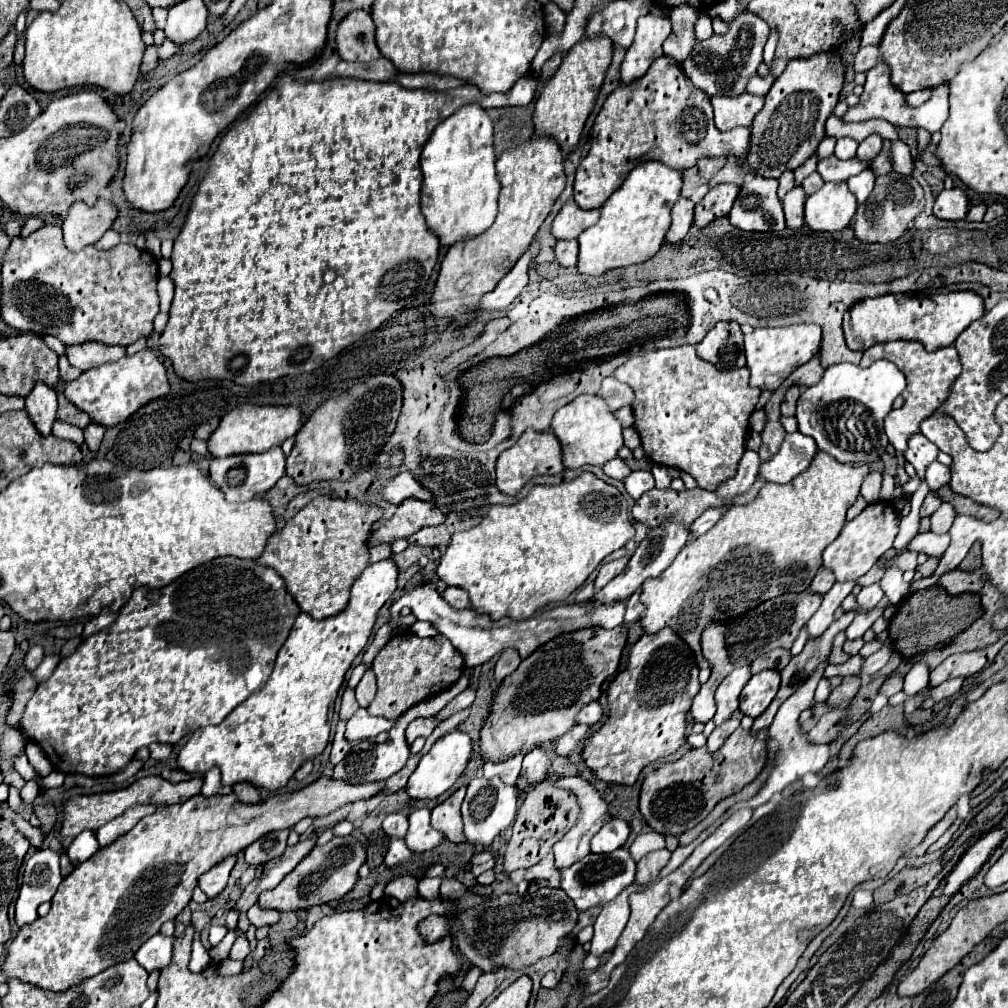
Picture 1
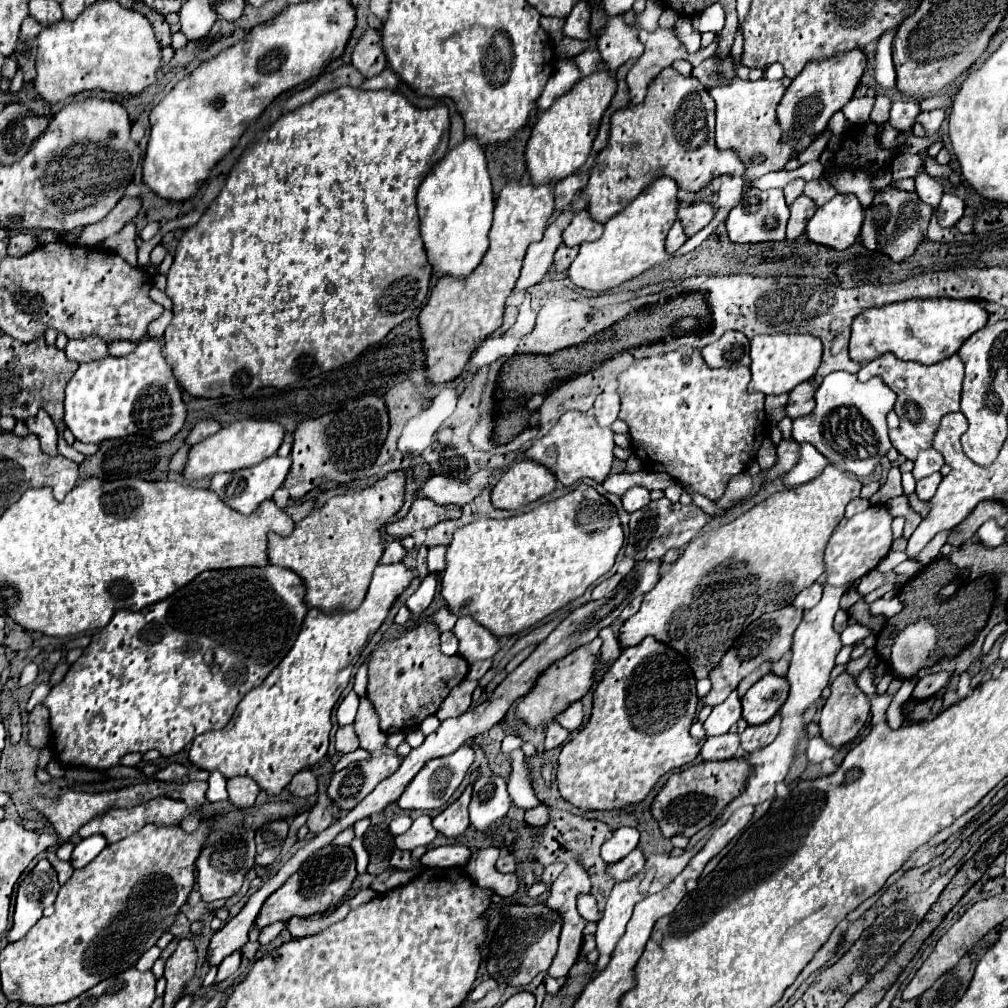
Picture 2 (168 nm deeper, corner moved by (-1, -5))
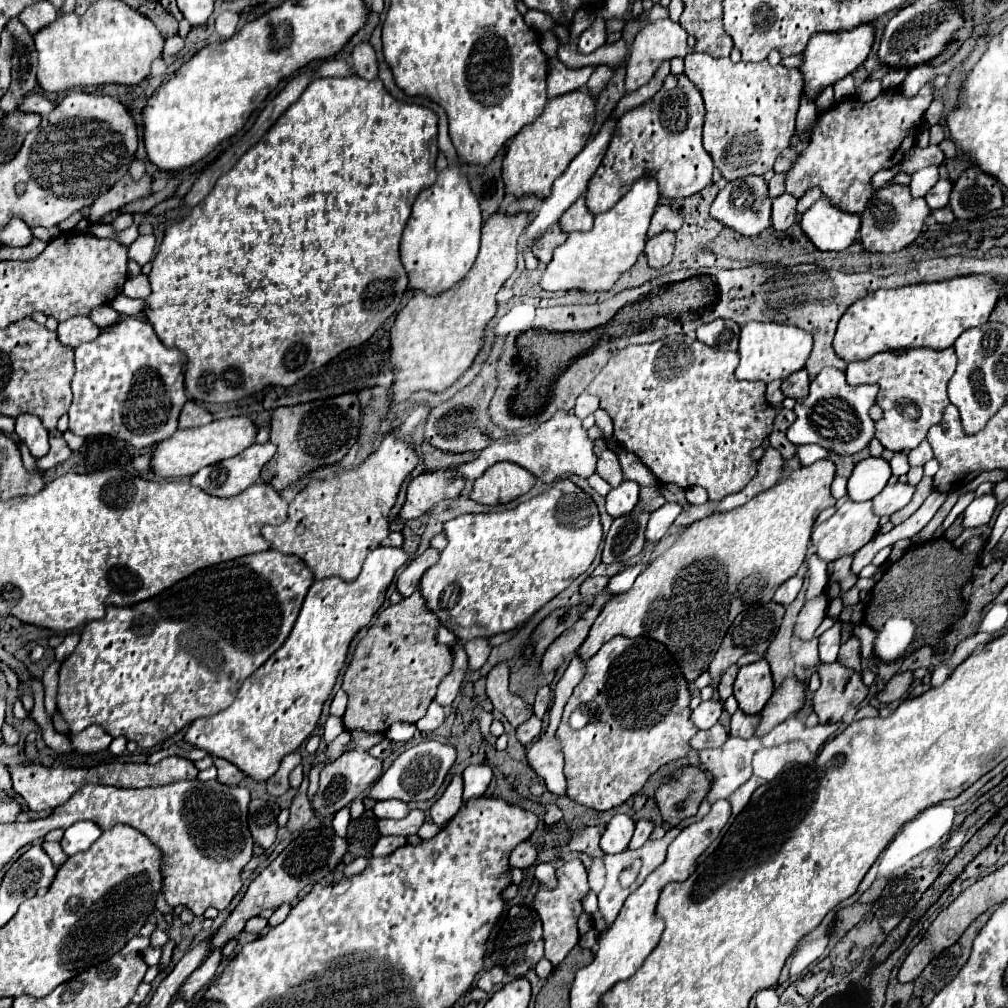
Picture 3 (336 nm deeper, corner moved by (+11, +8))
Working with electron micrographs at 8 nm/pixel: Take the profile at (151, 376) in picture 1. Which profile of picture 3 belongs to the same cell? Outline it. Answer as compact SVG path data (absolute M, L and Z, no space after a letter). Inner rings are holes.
M121 316L113 326L103 328L95 340L75 348L75 376L71 382L73 402L67 412L69 430L77 436L113 436L125 440L133 448L147 448L165 440L177 430L179 412L187 400L183 374L179 372L179 364L183 362L183 354L175 348L163 346L147 320ZM167 366L177 366L173 378L167 374Z

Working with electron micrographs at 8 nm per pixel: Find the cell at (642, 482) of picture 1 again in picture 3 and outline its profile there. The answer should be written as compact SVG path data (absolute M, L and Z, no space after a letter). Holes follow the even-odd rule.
M623 480L619 488L607 494L607 514L611 518L621 518L625 514L631 514L637 500L639 500L639 484Z

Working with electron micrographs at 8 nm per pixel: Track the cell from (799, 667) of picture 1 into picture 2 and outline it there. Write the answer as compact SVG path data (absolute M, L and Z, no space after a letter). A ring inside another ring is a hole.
M777 713L773 719L761 723L761 725L749 725L743 733L741 733L741 747L751 753L757 747L765 747L769 745L777 733L779 733L779 723L781 723L781 713Z

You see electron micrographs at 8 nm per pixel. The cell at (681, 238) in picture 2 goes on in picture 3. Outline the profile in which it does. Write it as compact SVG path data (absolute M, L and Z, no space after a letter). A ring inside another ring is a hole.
M673 232L653 236L651 240L647 240L647 246L645 246L647 264L651 268L667 266L673 258L673 248L675 248L675 234Z

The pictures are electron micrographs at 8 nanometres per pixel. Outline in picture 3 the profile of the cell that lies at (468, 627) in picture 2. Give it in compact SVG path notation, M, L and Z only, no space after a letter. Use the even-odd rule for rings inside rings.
M487 638L469 640L469 642L465 642L465 652L467 652L467 660L469 660L469 666L467 666L465 676L469 676L471 672L477 672L487 662L487 656L491 652L489 640Z

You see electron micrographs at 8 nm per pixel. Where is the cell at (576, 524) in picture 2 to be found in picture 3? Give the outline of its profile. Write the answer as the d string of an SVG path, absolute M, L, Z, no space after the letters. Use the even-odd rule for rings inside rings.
M559 480L549 492L521 502L513 510L463 514L453 518L445 526L445 536L449 544L441 552L441 558L433 570L427 570L427 574L421 578L419 590L425 606L439 618L441 626L451 630L461 642L467 642L471 638L491 638L495 634L513 630L531 618L551 598L563 592L595 560L603 540L603 530L593 498L571 480Z

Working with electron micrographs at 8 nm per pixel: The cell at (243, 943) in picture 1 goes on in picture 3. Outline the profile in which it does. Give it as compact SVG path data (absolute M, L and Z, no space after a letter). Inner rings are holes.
M221 950L211 952L211 954L207 956L207 960L183 982L183 986L181 986L179 992L177 992L177 998L179 998L179 1000L185 1000L185 1002L191 1000L193 994L195 994L199 988L203 988L205 984L209 984L209 980L213 978L219 962L221 962Z

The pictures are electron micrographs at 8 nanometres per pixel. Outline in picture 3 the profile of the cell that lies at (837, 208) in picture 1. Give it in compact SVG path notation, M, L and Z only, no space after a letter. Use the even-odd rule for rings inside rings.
M821 198L803 214L801 228L819 250L841 252L857 240L861 218L857 214L843 214L827 198Z

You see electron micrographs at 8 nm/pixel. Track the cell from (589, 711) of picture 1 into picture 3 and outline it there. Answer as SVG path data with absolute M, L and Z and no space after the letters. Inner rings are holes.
M549 686L539 688L537 698L535 698L535 704L533 704L533 710L535 710L535 716L537 716L537 718L543 718L543 714L549 710L551 698L553 698L553 694L551 694L551 688L549 688Z

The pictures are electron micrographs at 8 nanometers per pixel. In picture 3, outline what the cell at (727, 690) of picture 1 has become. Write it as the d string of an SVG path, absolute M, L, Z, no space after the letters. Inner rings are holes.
M707 700L707 702L701 702L701 704L693 710L691 720L693 720L693 724L695 724L699 730L709 730L711 726L717 724L721 712L723 712L723 708L721 708L719 702Z

